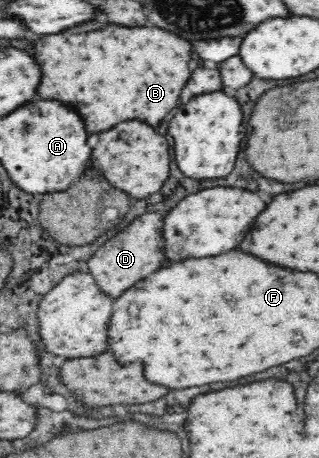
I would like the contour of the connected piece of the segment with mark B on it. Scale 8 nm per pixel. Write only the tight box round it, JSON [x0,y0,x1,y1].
[31,22,191,134]

